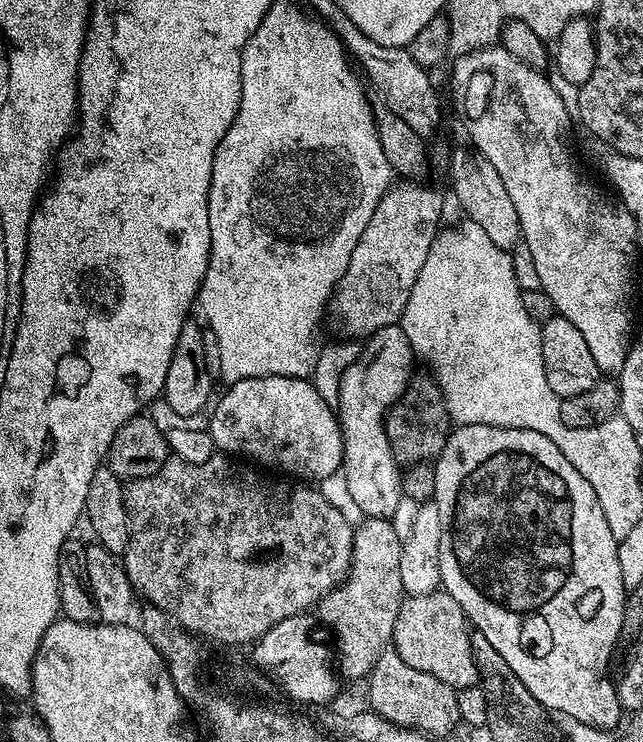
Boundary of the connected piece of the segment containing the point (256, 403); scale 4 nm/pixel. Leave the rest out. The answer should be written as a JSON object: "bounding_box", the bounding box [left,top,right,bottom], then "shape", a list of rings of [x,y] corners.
{"bounding_box":[206,376,344,482],"shape":[[[259,376],[239,380],[227,390],[229,392],[220,401],[215,401],[216,409],[215,404],[211,409],[212,420],[210,416],[206,424],[206,430],[221,453],[237,452],[240,456],[249,456],[250,459],[257,460],[252,461],[257,465],[277,464],[284,471],[281,473],[304,482],[319,482],[341,471],[344,460],[343,434],[337,413],[323,400],[321,394],[318,394],[311,379]]]}

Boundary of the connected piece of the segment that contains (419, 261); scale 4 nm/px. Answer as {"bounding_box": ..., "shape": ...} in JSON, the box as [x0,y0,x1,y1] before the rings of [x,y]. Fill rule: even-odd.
{"bounding_box":[330,182,444,338],"shape":[[[400,182],[389,188],[378,202],[374,214],[370,214],[370,222],[366,230],[362,230],[362,238],[358,238],[358,246],[354,246],[354,254],[350,254],[350,266],[346,274],[342,274],[330,301],[331,315],[332,312],[336,315],[345,337],[367,338],[383,327],[400,323],[414,282],[417,281],[418,274],[426,262],[426,254],[430,254],[430,246],[441,231],[440,215],[444,212],[443,198],[434,189],[416,183],[420,182]]]}

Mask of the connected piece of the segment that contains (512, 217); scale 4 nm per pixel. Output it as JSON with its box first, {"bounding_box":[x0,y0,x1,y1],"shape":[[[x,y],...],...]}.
{"bounding_box":[452,147,522,250],"shape":[[[475,147],[456,148],[452,152],[452,192],[456,195],[456,200],[460,203],[460,208],[465,213],[467,219],[473,220],[482,230],[486,230],[486,235],[494,246],[505,250],[512,250],[517,243],[522,240],[520,235],[520,223],[518,222],[518,210],[514,210],[514,202],[510,202],[510,194],[506,194],[506,185],[502,183],[502,174],[494,170],[494,165],[490,163],[490,158],[486,158]]]}

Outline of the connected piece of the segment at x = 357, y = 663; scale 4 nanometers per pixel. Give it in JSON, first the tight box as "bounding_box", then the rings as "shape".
{"bounding_box":[314,518,405,681],"shape":[[[368,518],[355,525],[348,576],[339,588],[322,597],[314,608],[321,622],[332,628],[336,635],[338,672],[345,681],[363,681],[372,672],[380,655],[389,651],[394,622],[398,622],[398,610],[405,595],[402,586],[402,541],[395,533],[391,519]]]}

